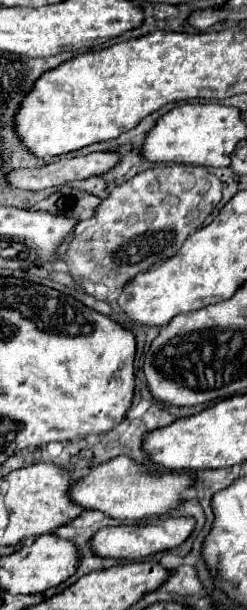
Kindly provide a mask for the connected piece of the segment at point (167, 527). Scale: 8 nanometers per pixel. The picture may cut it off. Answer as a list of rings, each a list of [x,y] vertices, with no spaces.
[[[158,517],[152,521],[146,521],[142,525],[126,525],[126,527],[106,527],[100,529],[92,537],[92,549],[100,557],[114,557],[114,559],[128,559],[128,561],[140,561],[154,553],[162,553],[168,549],[174,549],[182,545],[190,533],[194,531],[196,521],[192,517]]]

